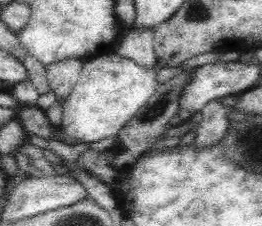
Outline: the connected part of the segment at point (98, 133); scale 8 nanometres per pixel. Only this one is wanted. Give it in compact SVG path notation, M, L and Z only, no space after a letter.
M113 52L111 54L108 53L90 57L87 62L84 62L78 84L74 86L74 90L70 92L68 100L62 106L61 132L68 138L79 140L80 143L98 142L99 140L104 140L104 138L114 137L122 128L122 125L136 115L145 106L146 102L156 94L158 86L162 83L158 81L158 69L146 67L142 63Z

